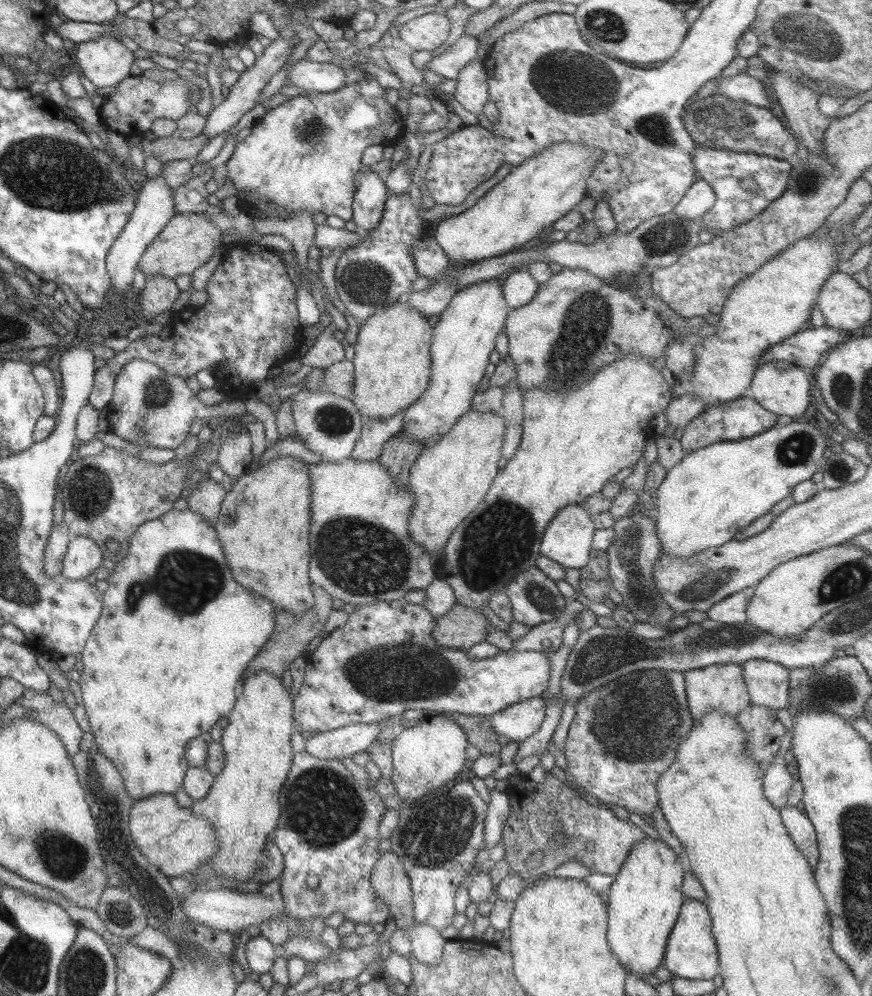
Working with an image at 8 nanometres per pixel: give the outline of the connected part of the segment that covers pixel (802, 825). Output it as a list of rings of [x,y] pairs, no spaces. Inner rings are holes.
[[[785,805],[778,810],[781,822],[791,842],[805,855],[809,866],[813,869],[818,862],[819,852],[815,842],[814,828],[810,820],[799,807]]]

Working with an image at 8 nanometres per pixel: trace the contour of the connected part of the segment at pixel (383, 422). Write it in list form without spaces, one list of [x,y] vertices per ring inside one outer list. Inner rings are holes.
[[[403,411],[385,419],[362,419],[359,438],[353,445],[350,457],[356,461],[377,460],[383,443],[401,429]]]

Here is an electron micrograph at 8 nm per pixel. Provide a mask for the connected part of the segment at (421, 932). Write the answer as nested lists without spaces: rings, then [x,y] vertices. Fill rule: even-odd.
[[[413,923],[407,929],[411,946],[411,955],[424,966],[434,966],[441,957],[441,949],[447,940],[443,939],[433,927],[427,924]]]

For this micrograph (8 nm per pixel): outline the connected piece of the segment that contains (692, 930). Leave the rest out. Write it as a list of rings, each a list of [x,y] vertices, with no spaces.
[[[686,900],[679,909],[677,920],[665,941],[663,968],[674,977],[687,980],[712,980],[717,973],[717,952],[711,932],[708,911],[702,901]]]

